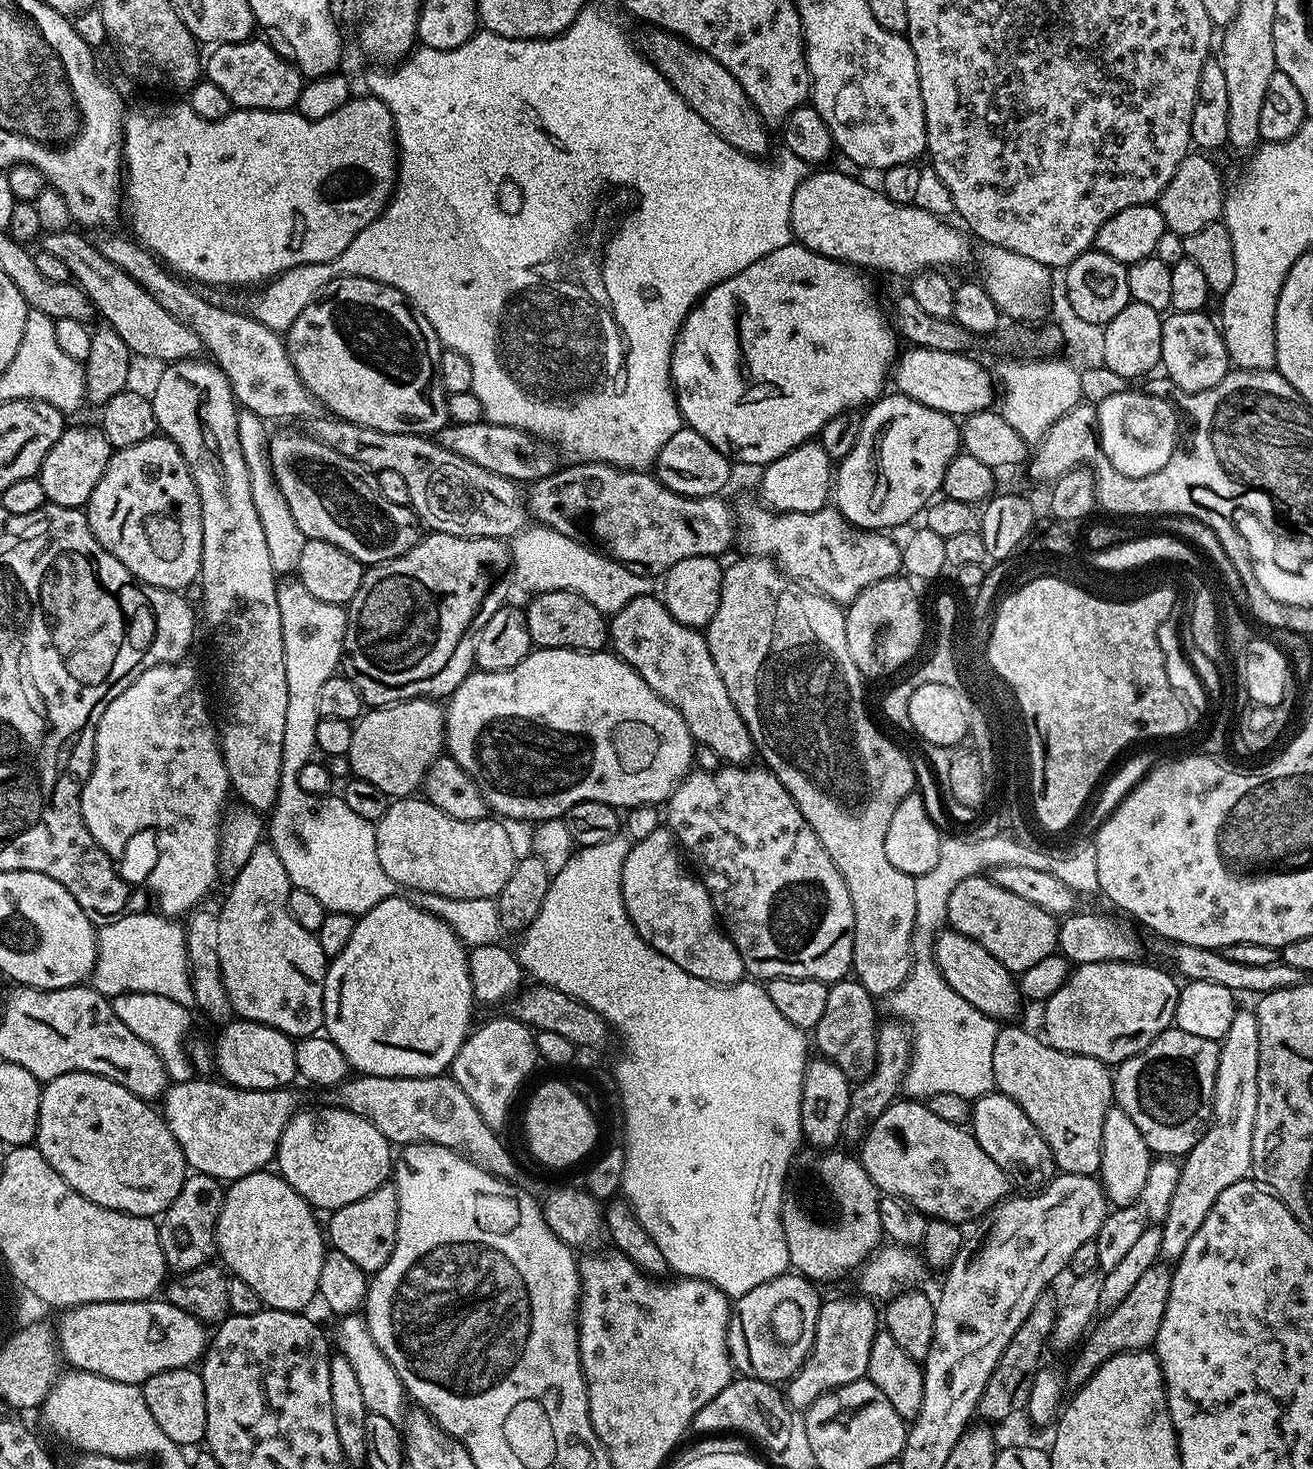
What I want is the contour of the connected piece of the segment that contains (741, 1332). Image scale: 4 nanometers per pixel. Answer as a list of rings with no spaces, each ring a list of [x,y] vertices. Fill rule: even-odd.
[[[785,1274],[738,1297],[728,1324],[728,1353],[740,1376],[753,1376],[775,1385],[795,1376],[814,1346],[822,1303],[816,1288],[813,1281],[799,1274]]]

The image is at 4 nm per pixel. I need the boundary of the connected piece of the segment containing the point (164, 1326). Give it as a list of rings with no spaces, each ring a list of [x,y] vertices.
[[[163,1298],[135,1300],[134,1302],[98,1302],[97,1304],[80,1304],[67,1309],[58,1323],[58,1342],[60,1355],[68,1360],[73,1369],[98,1374],[114,1382],[144,1385],[154,1374],[174,1370],[175,1368],[192,1368],[203,1357],[210,1339],[205,1325],[198,1318],[183,1312],[178,1306],[169,1304]]]

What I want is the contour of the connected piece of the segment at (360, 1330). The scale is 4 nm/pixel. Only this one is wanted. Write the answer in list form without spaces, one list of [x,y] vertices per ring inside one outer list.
[[[360,1314],[341,1316],[337,1324],[340,1325],[336,1328],[336,1340],[334,1336],[335,1351],[345,1356],[350,1362],[350,1367],[354,1369],[368,1411],[382,1414],[382,1418],[390,1418],[390,1422],[399,1425],[406,1411],[406,1393],[398,1378],[398,1370],[394,1370],[386,1354],[378,1350],[378,1342],[374,1342],[370,1334],[367,1319]]]

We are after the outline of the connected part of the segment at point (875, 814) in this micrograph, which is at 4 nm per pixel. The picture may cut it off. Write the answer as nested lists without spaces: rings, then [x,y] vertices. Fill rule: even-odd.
[[[741,555],[741,560],[736,560],[732,565],[724,568],[724,577],[722,578],[722,594],[718,598],[718,610],[714,610],[714,618],[709,622],[706,629],[706,639],[710,646],[710,658],[714,658],[714,666],[718,666],[718,674],[722,674],[722,682],[726,686],[726,694],[730,694],[730,702],[734,702],[734,706],[738,710],[738,714],[742,718],[742,722],[746,726],[746,730],[750,734],[755,751],[761,756],[763,763],[768,771],[774,773],[778,778],[778,782],[782,782],[782,786],[786,786],[786,790],[790,794],[790,798],[794,798],[794,802],[798,806],[798,810],[802,810],[802,818],[806,818],[808,825],[814,830],[814,834],[819,838],[820,844],[826,850],[826,854],[830,854],[830,858],[834,862],[834,866],[838,866],[838,874],[842,874],[842,878],[846,882],[846,890],[850,890],[850,902],[854,906],[854,950],[852,951],[852,972],[855,979],[860,981],[862,986],[866,986],[866,990],[873,998],[884,998],[889,994],[896,992],[902,986],[902,982],[906,982],[906,978],[912,969],[912,932],[916,928],[916,911],[914,910],[914,886],[916,885],[916,877],[902,874],[902,870],[897,870],[894,866],[890,866],[890,862],[886,859],[886,830],[890,830],[890,818],[894,818],[894,810],[898,810],[898,802],[902,802],[902,798],[906,798],[916,785],[916,772],[912,769],[912,764],[908,761],[908,756],[896,744],[891,744],[878,729],[872,725],[872,720],[868,717],[868,712],[864,709],[864,684],[858,666],[854,666],[854,658],[850,658],[850,646],[846,646],[846,622],[844,621],[845,609],[841,605],[836,604],[828,596],[824,596],[818,591],[813,590],[809,585],[793,580],[787,576],[785,572],[780,570],[779,564],[775,559],[766,556],[750,556]]]

